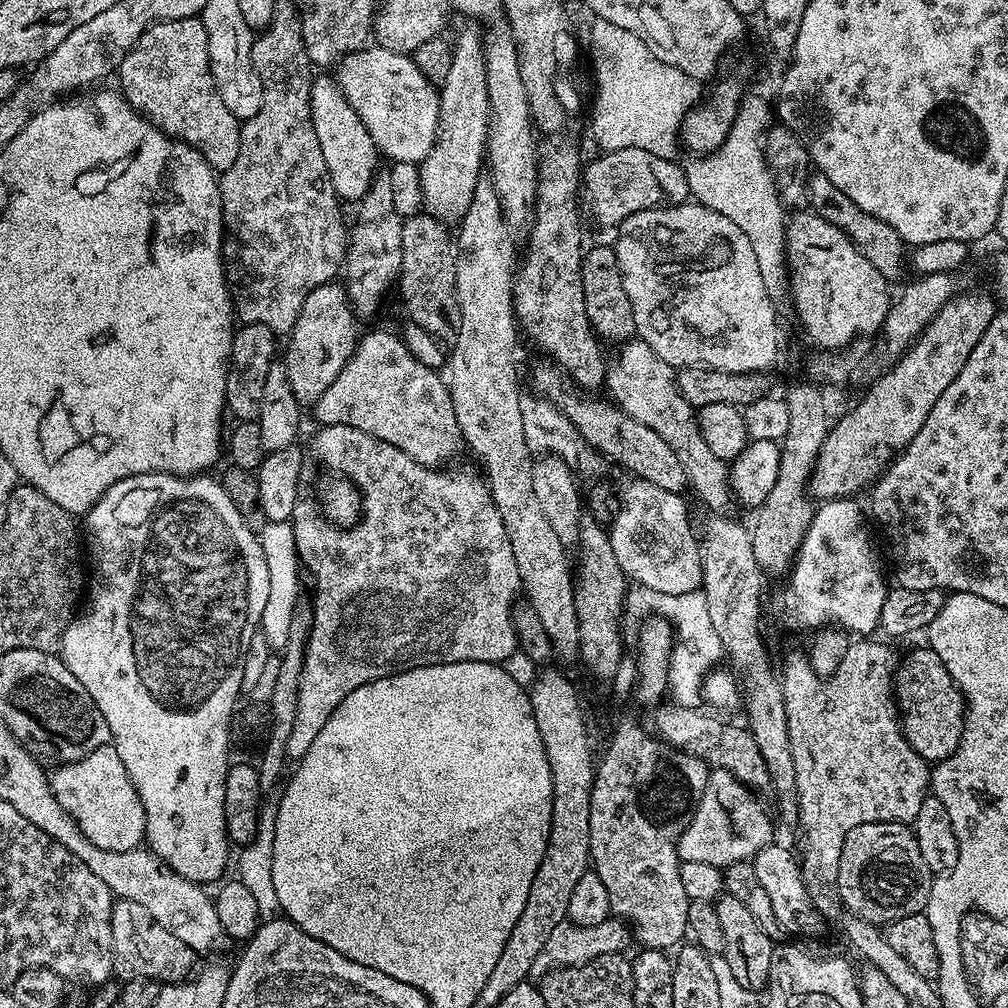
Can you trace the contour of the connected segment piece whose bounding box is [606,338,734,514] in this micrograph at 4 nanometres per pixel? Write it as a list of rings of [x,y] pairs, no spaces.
[[[633,338],[623,345],[624,348],[616,356],[616,361],[611,361],[606,372],[607,395],[614,401],[616,407],[621,408],[627,416],[642,422],[642,426],[650,426],[674,454],[688,474],[691,491],[696,491],[697,496],[716,514],[728,514],[733,510],[734,493],[730,487],[730,468],[722,458],[706,446],[706,438],[700,433],[700,422],[697,409],[690,402],[686,402],[676,385],[677,369],[672,365],[662,362],[646,341]]]

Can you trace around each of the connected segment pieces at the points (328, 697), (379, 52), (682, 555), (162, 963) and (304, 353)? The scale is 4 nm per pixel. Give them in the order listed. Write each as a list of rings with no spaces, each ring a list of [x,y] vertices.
[[[325,424],[319,429],[320,433],[312,440],[312,452],[329,468],[329,473],[339,474],[343,479],[352,481],[360,490],[362,497],[362,515],[357,524],[351,526],[341,526],[331,524],[324,517],[324,513],[320,511],[315,499],[301,498],[294,506],[294,514],[290,521],[294,530],[294,542],[296,543],[296,554],[302,565],[303,571],[312,575],[312,597],[310,603],[312,606],[312,629],[308,635],[308,644],[304,648],[304,665],[302,666],[302,678],[298,686],[298,708],[294,710],[294,726],[290,729],[290,738],[286,742],[286,750],[288,751],[287,759],[292,762],[299,762],[306,754],[306,750],[310,750],[310,742],[314,742],[314,738],[318,738],[318,730],[322,730],[322,726],[326,726],[326,722],[330,718],[330,714],[334,714],[334,710],[338,710],[338,706],[342,702],[342,698],[346,698],[346,694],[350,694],[354,690],[358,690],[358,686],[366,686],[366,682],[374,682],[378,678],[386,678],[393,676],[395,672],[404,672],[407,668],[417,668],[418,666],[434,666],[435,664],[449,664],[450,662],[490,662],[491,664],[500,664],[506,658],[510,658],[510,654],[514,654],[518,650],[516,642],[516,627],[512,621],[512,610],[517,603],[516,595],[519,597],[522,592],[520,583],[520,571],[518,570],[518,562],[514,562],[514,550],[510,546],[510,538],[506,534],[506,526],[502,526],[502,514],[498,514],[498,506],[494,506],[492,501],[492,493],[488,490],[488,485],[479,475],[475,476],[472,472],[467,472],[464,468],[452,468],[447,470],[437,470],[435,468],[427,468],[418,462],[414,462],[414,458],[410,458],[410,454],[406,454],[402,450],[398,450],[398,446],[390,446],[390,442],[382,442],[378,438],[374,438],[370,434],[366,434],[362,430],[358,430],[354,426],[342,426],[341,424]]]
[[[365,46],[358,52],[343,56],[334,68],[334,83],[342,90],[346,102],[354,106],[354,114],[362,118],[362,126],[370,130],[376,151],[381,157],[389,156],[396,164],[419,165],[436,144],[440,131],[440,93],[437,85],[429,82],[418,70],[415,59],[403,52],[391,52],[379,46]]]
[[[635,478],[629,481],[624,489],[619,489],[616,519],[610,525],[618,566],[633,585],[649,593],[656,592],[657,597],[679,598],[687,592],[697,591],[703,582],[701,541],[697,529],[692,529],[688,504],[683,500],[685,497],[679,492],[662,490],[662,486],[654,486],[654,482]]]
[[[117,899],[113,903],[112,916],[108,919],[108,940],[112,954],[112,971],[115,979],[117,981],[120,979],[120,982],[155,980],[161,985],[175,984],[189,979],[197,967],[197,953],[192,952],[190,946],[186,946],[186,942],[174,938],[174,934],[170,934],[170,930],[166,930],[166,926],[158,926],[158,922],[154,922],[154,918],[150,918],[150,914],[146,914],[146,909],[138,906],[138,902]]]
[[[343,283],[323,284],[306,294],[306,302],[302,302],[302,310],[286,336],[288,349],[282,352],[290,390],[294,390],[294,398],[301,406],[315,406],[318,398],[330,390],[330,382],[342,374],[342,366],[346,366],[358,343],[356,323],[358,317],[352,311],[348,289]]]

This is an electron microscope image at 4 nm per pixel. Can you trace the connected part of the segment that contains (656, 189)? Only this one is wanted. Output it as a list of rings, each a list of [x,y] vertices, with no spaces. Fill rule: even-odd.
[[[614,149],[600,154],[597,160],[592,160],[583,165],[582,168],[582,200],[588,203],[588,212],[604,228],[615,229],[623,224],[630,214],[634,214],[643,208],[654,208],[663,205],[665,201],[669,205],[685,203],[689,199],[690,193],[687,184],[687,174],[675,159],[666,157],[656,157],[646,150],[640,149]]]

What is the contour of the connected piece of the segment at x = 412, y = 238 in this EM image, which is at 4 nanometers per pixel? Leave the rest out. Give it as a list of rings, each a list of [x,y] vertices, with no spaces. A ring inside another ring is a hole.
[[[419,214],[420,216],[407,217],[402,226],[402,266],[398,277],[398,289],[404,299],[404,308],[408,311],[407,319],[411,323],[422,326],[422,330],[429,332],[435,340],[452,342],[456,338],[456,324],[448,321],[448,316],[459,317],[458,302],[456,301],[456,257],[454,240],[448,237],[449,229],[443,220],[435,220],[433,216]]]

